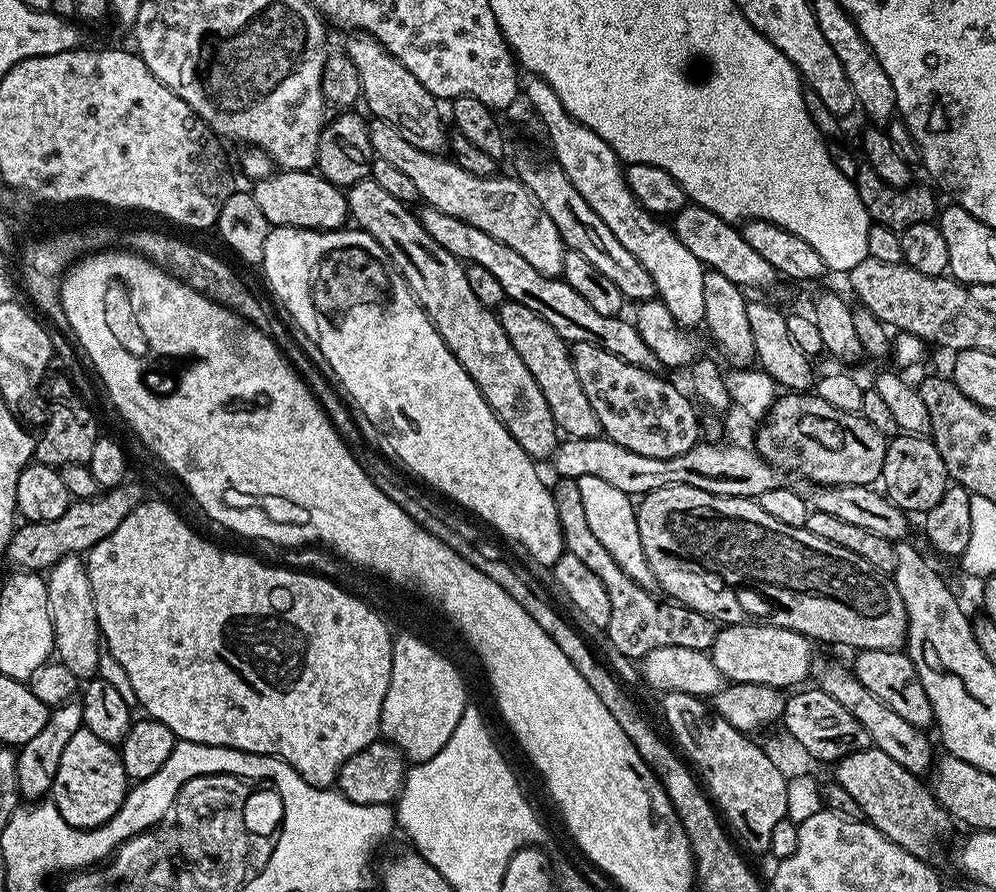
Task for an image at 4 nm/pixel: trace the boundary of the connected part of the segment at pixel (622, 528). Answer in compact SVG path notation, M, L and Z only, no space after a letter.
M584 476L580 479L582 490L582 506L586 509L586 522L590 525L590 534L606 546L606 550L614 557L614 562L638 582L638 586L652 590L657 587L654 570L650 570L650 562L646 562L646 550L642 550L642 537L638 535L638 518L633 497L622 494L622 490L610 486L603 478Z

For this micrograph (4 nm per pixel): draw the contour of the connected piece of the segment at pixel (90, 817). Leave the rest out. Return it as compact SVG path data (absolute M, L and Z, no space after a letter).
M81 726L74 738L66 742L66 750L62 750L62 762L58 762L58 774L54 774L50 799L70 826L97 828L118 814L129 787L130 781L119 751L102 742L98 734L90 734L88 728Z

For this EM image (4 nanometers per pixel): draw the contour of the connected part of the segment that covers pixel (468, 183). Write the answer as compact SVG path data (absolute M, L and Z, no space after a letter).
M376 120L371 129L375 155L402 169L414 181L414 186L418 186L420 200L425 205L446 214L454 214L454 218L462 218L462 222L470 222L470 226L478 226L478 230L486 230L490 238L498 238L498 242L510 246L510 250L518 250L518 254L522 254L522 258L526 258L526 262L530 262L534 270L547 276L561 275L566 251L564 239L558 234L558 226L550 222L550 214L546 214L546 210L538 206L536 199L519 179L511 175L470 174L447 155L410 146L399 130L384 120Z

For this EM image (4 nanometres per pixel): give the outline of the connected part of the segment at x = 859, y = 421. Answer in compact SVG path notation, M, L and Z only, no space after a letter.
M781 395L757 428L760 429L756 432L754 448L766 463L813 483L872 486L884 471L888 449L886 437L874 430L863 416L838 410L830 406L830 402L822 402L818 395Z

